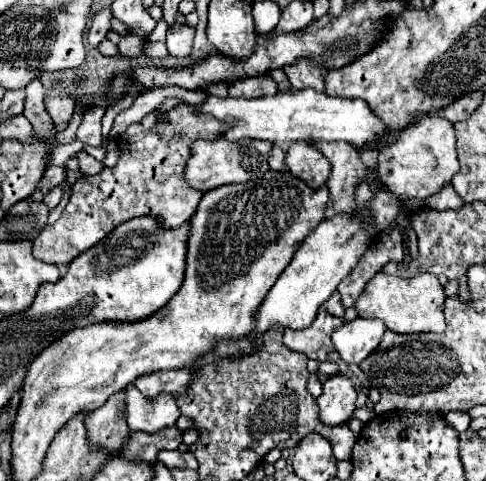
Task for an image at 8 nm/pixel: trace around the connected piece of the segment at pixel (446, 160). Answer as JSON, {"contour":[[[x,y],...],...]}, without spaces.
{"contour":[[[429,114],[421,118],[421,122],[413,122],[409,130],[401,132],[403,134],[399,134],[395,142],[379,152],[379,180],[397,196],[423,200],[439,192],[459,172],[453,124],[437,114]]]}

